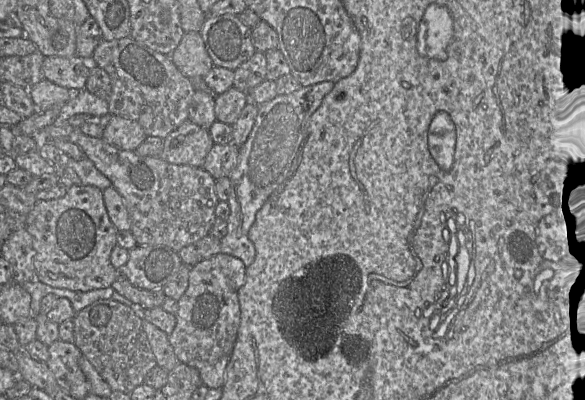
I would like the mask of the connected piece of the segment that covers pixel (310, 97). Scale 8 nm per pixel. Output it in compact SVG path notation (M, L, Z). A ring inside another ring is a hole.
M334 82L302 86L300 89L277 95L272 100L257 105L258 112L246 142L239 147L238 164L229 175L230 214L227 233L221 239L221 253L241 259L249 267L255 259L255 247L248 237L257 212L280 185L305 142L312 114L319 108L323 98L332 90Z

